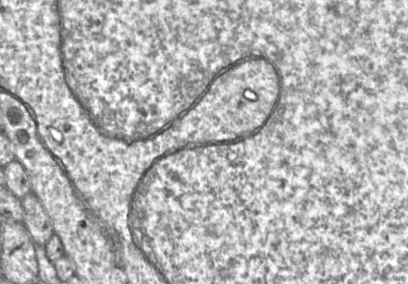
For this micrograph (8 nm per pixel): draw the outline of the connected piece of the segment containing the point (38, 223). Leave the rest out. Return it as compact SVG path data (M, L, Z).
M30 192L21 199L25 224L32 240L39 246L45 246L54 235L53 223L39 198Z

